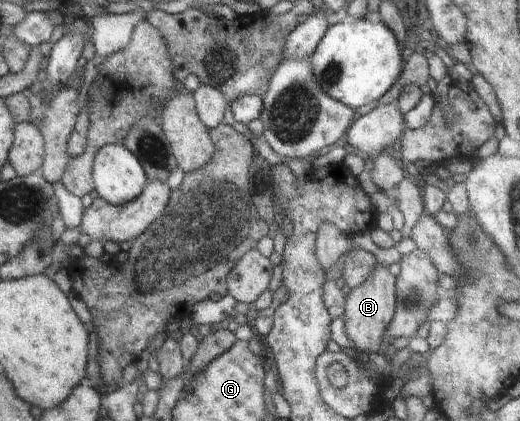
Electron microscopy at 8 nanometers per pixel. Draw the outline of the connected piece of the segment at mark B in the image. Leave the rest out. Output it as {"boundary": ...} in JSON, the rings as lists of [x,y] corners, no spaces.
{"boundary":[[[376,261],[374,271],[367,281],[362,285],[351,288],[344,302],[344,313],[342,319],[348,337],[355,343],[355,349],[371,354],[381,353],[384,345],[381,338],[385,334],[385,328],[389,328],[392,322],[395,308],[395,276],[389,272],[389,267]]]}

